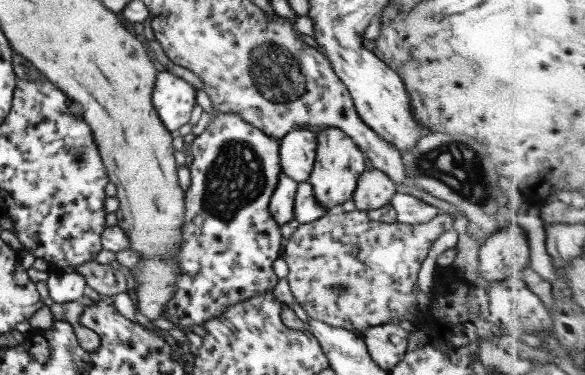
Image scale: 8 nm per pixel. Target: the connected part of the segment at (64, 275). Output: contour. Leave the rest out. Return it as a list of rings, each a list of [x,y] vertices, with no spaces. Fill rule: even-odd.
[[[51,270],[45,282],[49,298],[57,304],[81,299],[86,285],[85,278],[71,270]]]

